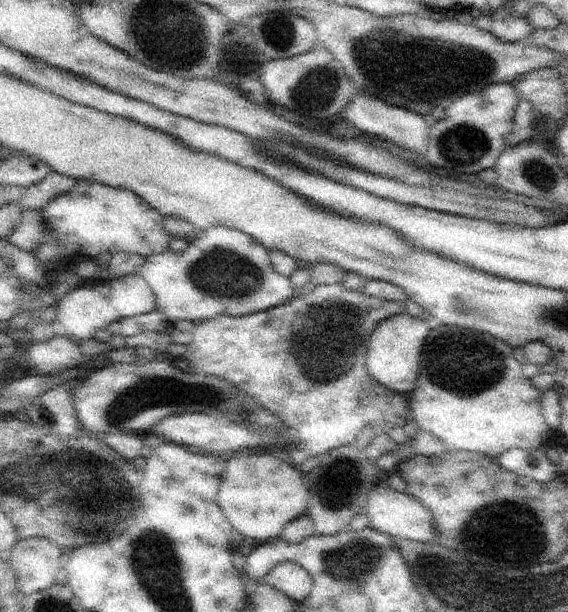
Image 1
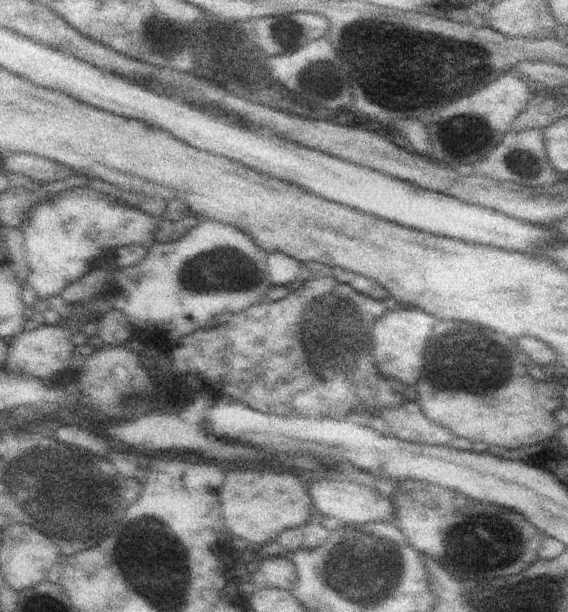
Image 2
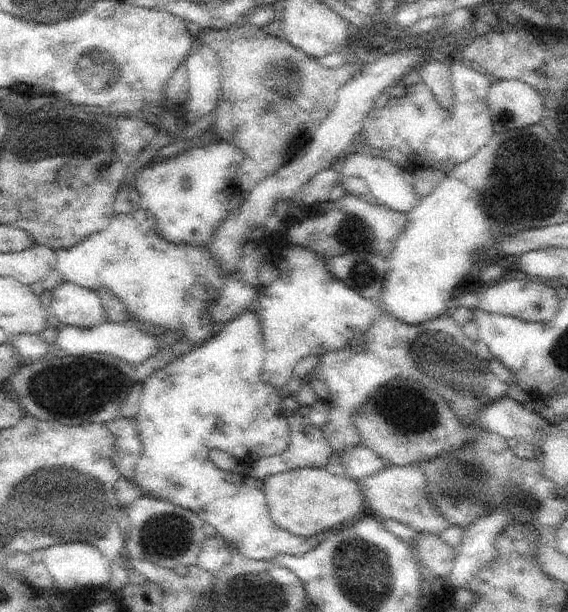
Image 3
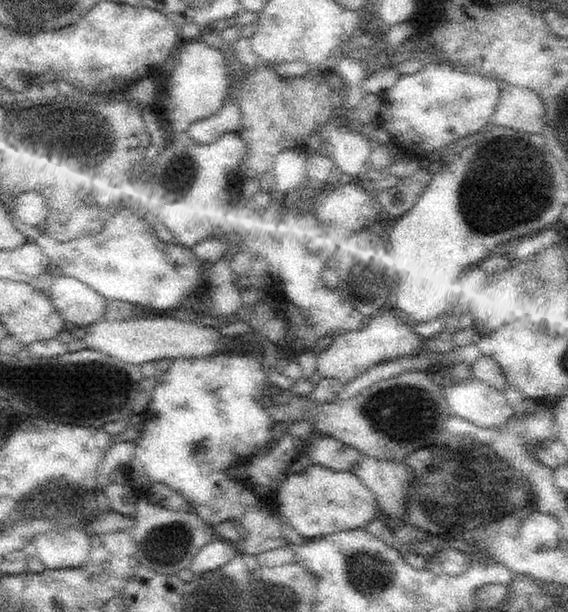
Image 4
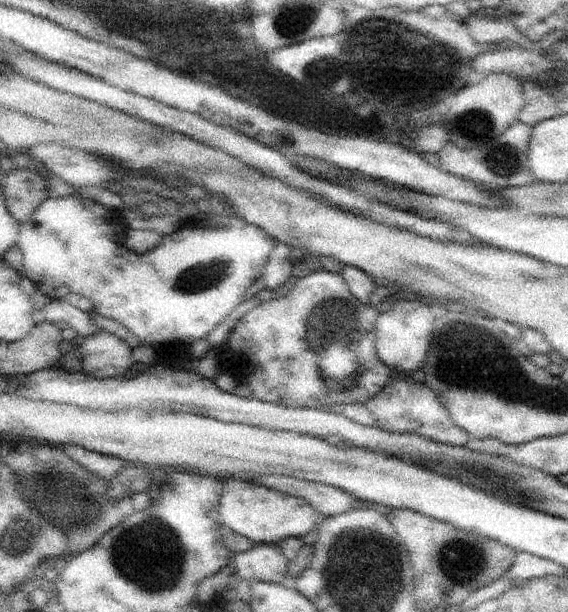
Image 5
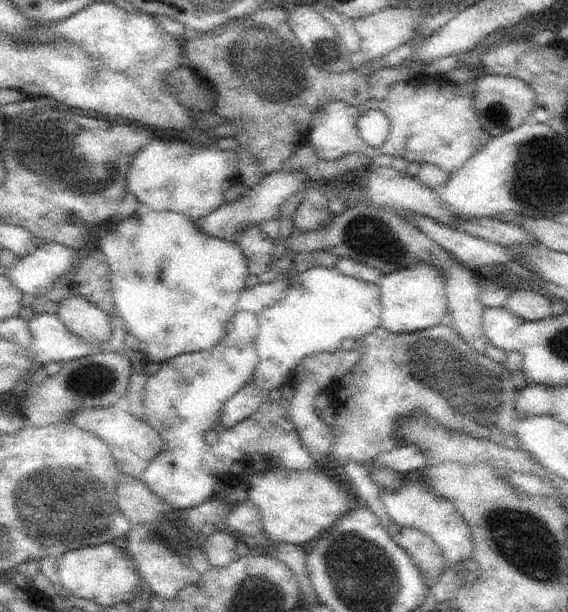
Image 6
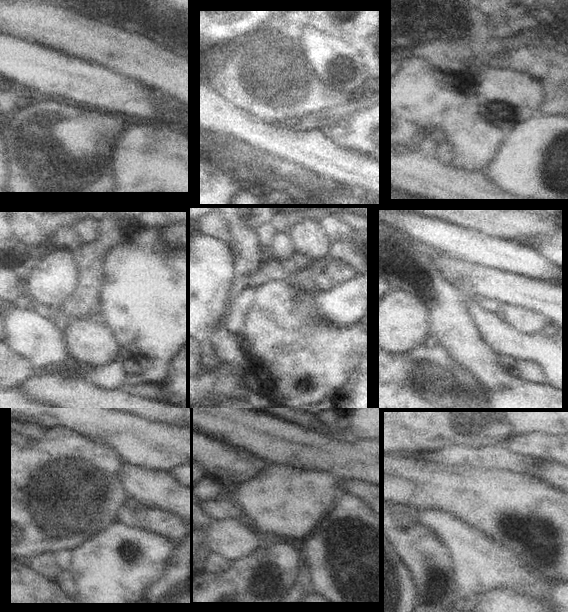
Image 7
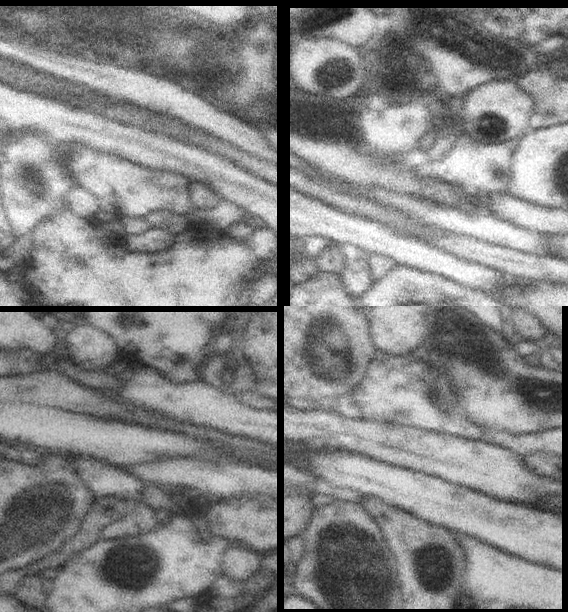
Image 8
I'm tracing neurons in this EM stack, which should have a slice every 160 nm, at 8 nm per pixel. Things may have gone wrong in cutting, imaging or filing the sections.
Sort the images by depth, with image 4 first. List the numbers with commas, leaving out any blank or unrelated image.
4, 3, 6, 7, 8, 5, 2, 1

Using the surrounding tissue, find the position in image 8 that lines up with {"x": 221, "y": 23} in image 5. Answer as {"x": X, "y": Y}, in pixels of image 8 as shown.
{"x": 213, "y": 29}

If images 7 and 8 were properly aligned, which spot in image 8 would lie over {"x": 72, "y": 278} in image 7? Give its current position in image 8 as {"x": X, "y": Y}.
{"x": 67, "y": 277}

